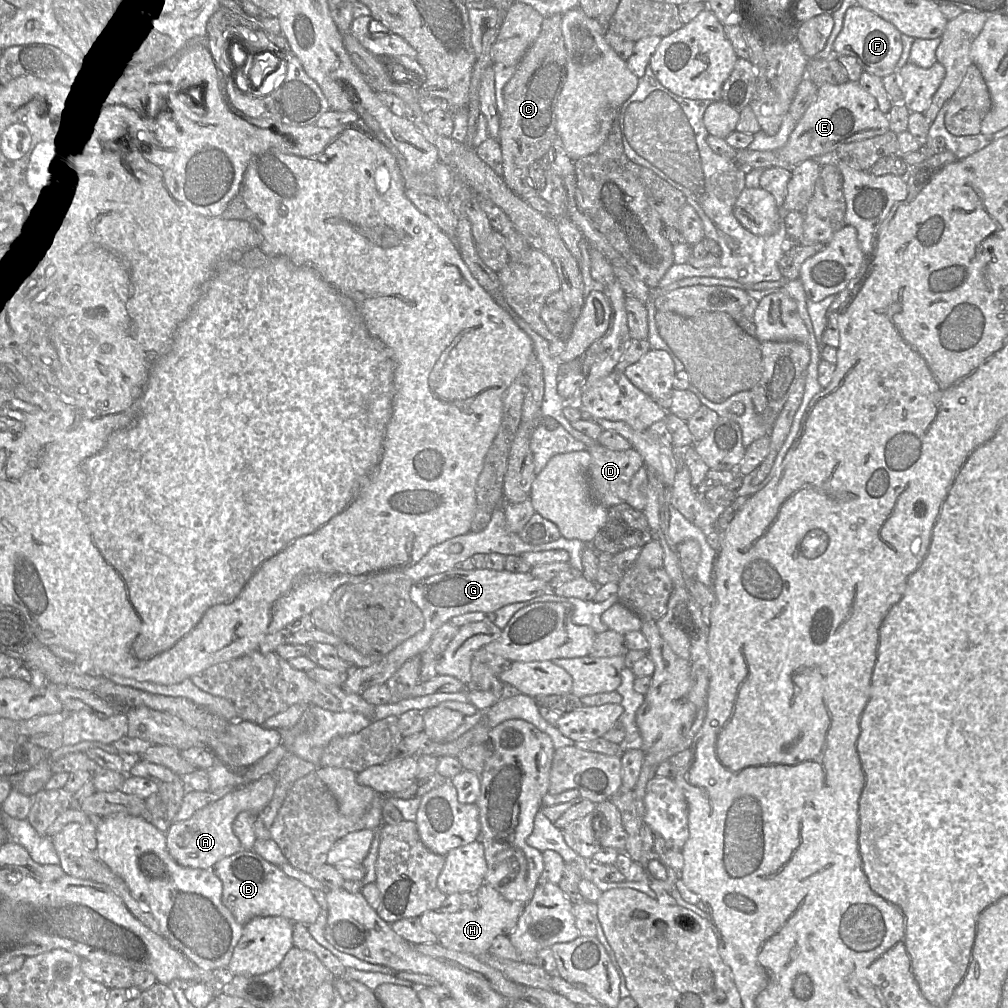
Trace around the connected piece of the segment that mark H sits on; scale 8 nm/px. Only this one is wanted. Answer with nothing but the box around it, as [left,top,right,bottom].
[419,883,526,957]

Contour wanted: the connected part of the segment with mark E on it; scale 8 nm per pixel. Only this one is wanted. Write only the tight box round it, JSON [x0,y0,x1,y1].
[735,80,888,170]

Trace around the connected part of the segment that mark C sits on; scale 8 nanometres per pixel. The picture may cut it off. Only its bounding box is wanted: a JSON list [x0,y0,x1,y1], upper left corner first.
[499,14,567,197]

